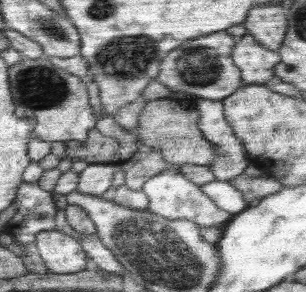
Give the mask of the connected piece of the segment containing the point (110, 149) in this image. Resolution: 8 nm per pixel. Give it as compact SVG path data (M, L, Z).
M92 128L86 141L67 141L68 160L84 160L85 163L110 163L118 165L119 143L111 137L102 136L99 130Z

